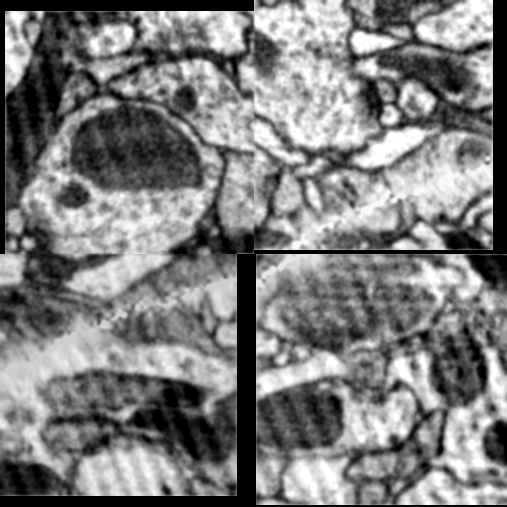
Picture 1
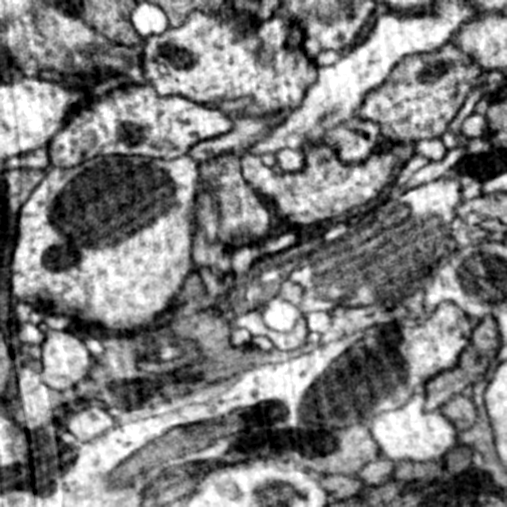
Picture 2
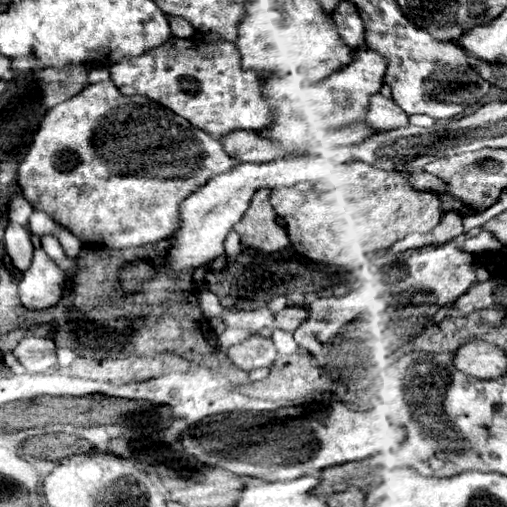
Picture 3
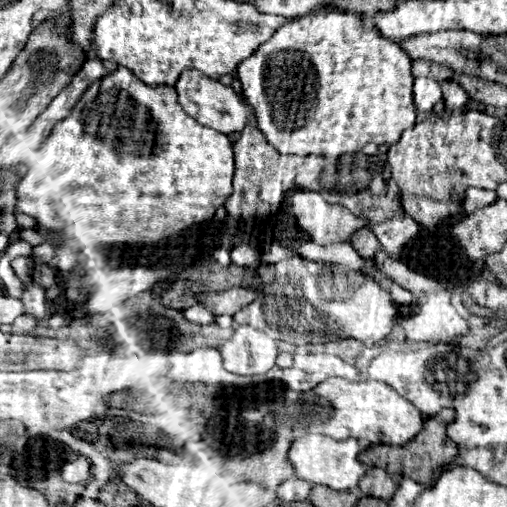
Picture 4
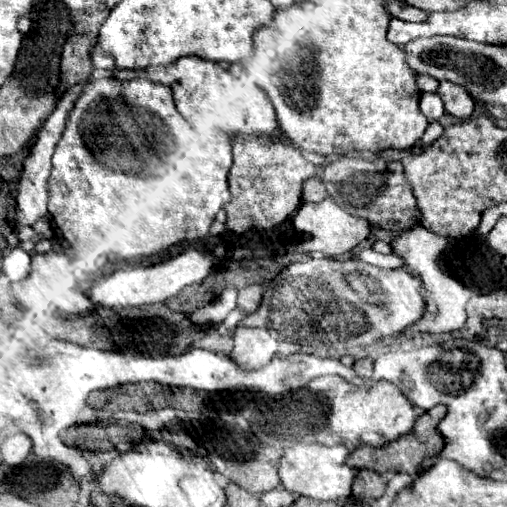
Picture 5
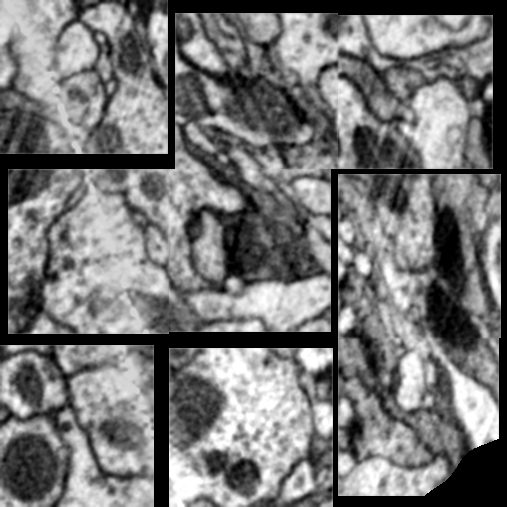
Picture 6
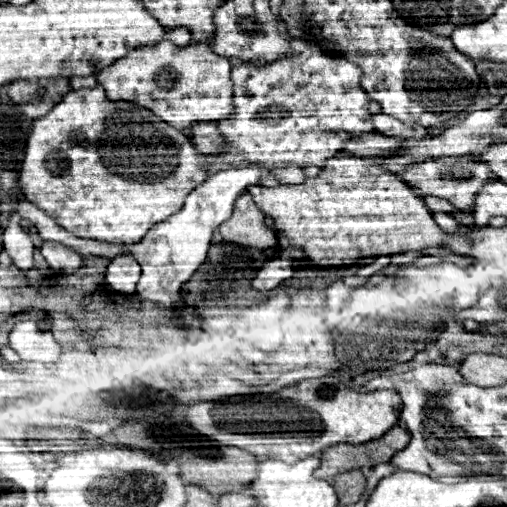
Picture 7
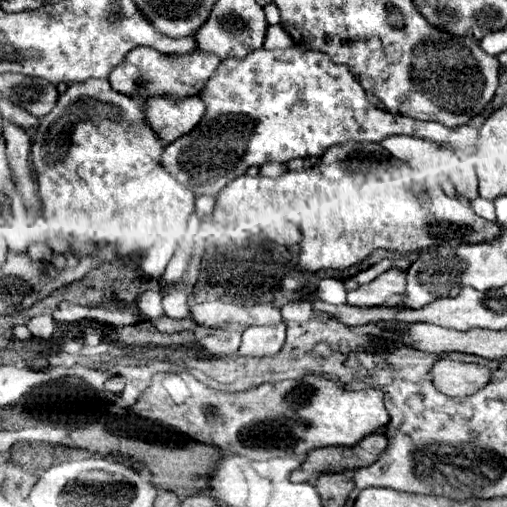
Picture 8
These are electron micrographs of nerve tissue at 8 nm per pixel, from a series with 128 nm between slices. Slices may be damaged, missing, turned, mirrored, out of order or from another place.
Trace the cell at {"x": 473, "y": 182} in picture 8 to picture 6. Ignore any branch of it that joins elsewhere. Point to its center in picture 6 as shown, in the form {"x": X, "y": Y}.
{"x": 87, "y": 97}

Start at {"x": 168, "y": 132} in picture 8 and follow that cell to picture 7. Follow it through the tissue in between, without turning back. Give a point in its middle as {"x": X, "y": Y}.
{"x": 209, "y": 139}

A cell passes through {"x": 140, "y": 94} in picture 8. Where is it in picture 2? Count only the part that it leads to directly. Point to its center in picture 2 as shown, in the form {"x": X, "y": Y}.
{"x": 132, "y": 120}

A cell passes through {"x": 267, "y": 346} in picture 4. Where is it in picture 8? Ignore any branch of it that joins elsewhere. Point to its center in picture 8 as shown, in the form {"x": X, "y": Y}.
{"x": 257, "y": 342}

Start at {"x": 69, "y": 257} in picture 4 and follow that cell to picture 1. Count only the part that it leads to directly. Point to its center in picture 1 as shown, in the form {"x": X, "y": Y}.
{"x": 6, "y": 267}

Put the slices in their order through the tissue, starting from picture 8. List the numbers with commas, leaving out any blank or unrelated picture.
8, 6, 7, 3, 2, 1, 5, 4

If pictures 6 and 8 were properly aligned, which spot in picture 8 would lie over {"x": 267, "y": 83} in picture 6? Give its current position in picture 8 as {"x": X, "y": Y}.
{"x": 410, "y": 351}

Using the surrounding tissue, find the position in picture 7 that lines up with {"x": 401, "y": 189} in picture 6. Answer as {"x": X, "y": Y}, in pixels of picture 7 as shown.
{"x": 243, "y": 419}

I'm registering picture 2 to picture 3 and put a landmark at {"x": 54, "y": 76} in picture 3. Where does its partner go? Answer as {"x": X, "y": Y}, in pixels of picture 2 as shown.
{"x": 4, "y": 191}

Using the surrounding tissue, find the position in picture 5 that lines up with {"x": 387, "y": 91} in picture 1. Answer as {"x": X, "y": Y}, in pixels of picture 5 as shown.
{"x": 420, "y": 84}

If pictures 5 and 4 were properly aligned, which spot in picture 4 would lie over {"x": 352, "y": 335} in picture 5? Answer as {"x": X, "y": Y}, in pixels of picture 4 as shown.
{"x": 347, "y": 344}

